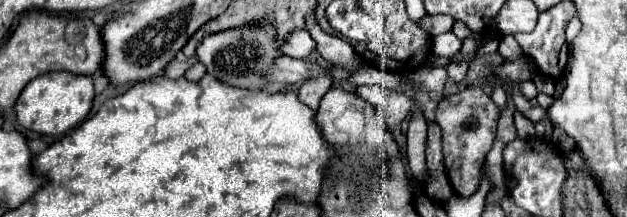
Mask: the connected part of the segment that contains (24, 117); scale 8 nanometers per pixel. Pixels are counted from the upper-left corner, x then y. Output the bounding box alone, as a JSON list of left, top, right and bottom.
[16,70,94,136]

